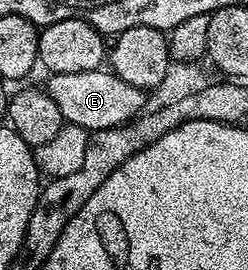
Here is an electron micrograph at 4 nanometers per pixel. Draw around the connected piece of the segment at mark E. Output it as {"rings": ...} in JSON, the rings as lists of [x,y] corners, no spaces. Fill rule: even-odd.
{"rings":[[[109,68],[49,74],[47,80],[51,100],[59,104],[59,112],[65,117],[66,123],[78,125],[88,132],[121,126],[132,121],[145,109],[146,91],[127,84],[127,80],[123,80]]]}

